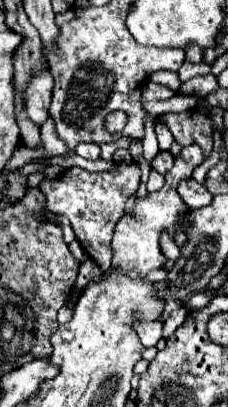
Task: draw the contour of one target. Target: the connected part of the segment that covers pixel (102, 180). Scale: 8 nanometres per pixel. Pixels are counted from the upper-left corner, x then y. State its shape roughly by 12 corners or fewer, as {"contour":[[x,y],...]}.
{"contour":[[136,163],[44,179],[46,209],[66,215],[102,271],[112,231],[140,185]]}

